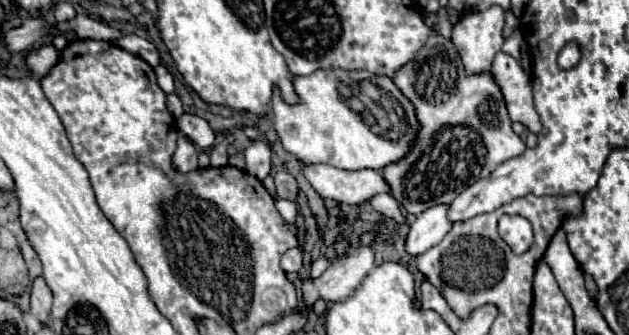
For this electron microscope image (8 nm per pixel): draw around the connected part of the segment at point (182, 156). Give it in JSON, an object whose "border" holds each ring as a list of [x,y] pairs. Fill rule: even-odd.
{"border":[[[184,135],[178,137],[178,147],[176,153],[172,157],[174,167],[180,173],[188,173],[188,171],[196,171],[198,169],[198,151],[196,145],[192,141],[188,141]]]}

